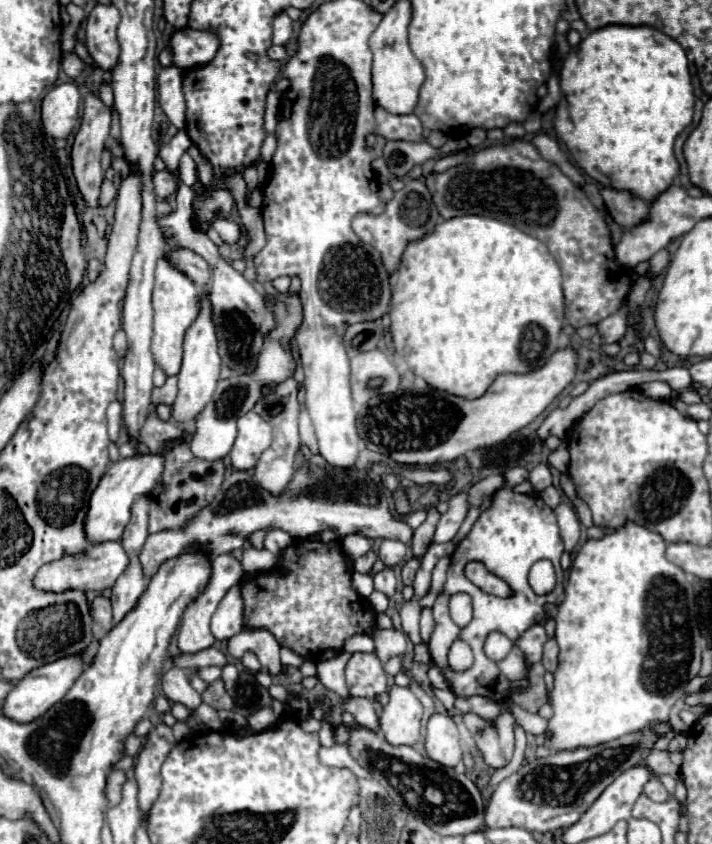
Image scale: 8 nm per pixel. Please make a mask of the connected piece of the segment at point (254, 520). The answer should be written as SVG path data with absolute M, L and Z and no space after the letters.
M311 456L307 466L299 466L283 496L271 496L267 490L255 484L251 472L233 470L229 474L229 490L221 492L213 504L209 504L191 524L179 532L151 534L141 552L141 564L147 580L159 570L159 564L171 556L179 556L193 544L207 550L211 556L219 556L241 548L247 542L247 534L261 528L281 528L293 538L307 538L327 528L341 536L359 532L367 538L391 538L399 542L411 542L413 530L401 518L393 518L385 502L385 488L377 478L369 480L361 470L331 468L323 456Z

